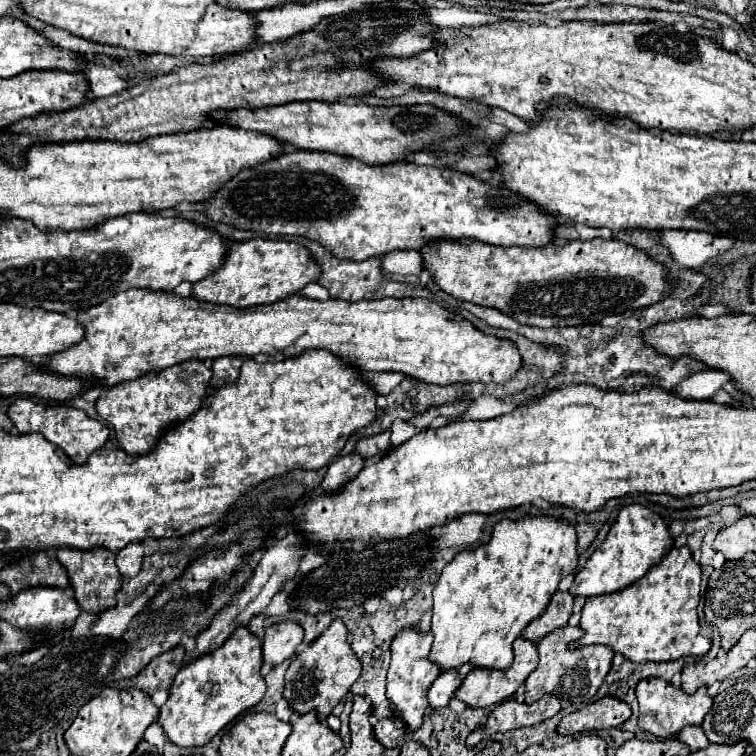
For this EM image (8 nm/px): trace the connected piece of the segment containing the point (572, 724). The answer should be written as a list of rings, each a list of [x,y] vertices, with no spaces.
[[[605,696],[585,706],[583,710],[565,716],[557,726],[557,732],[561,736],[571,736],[585,730],[615,728],[615,726],[621,726],[629,716],[631,716],[631,708],[627,702],[613,696]]]

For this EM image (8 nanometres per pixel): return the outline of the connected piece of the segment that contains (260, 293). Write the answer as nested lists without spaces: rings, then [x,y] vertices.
[[[253,238],[245,242],[231,242],[221,270],[193,284],[191,296],[203,302],[227,304],[235,308],[251,308],[257,304],[271,304],[283,300],[291,294],[299,294],[301,288],[309,282],[315,282],[319,274],[321,268],[311,258],[309,250],[299,246],[297,242]]]

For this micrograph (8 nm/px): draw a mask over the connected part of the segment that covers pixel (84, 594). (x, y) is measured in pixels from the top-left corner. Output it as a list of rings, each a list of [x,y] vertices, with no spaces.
[[[97,546],[93,550],[75,550],[75,548],[59,548],[57,560],[67,568],[71,588],[75,590],[75,598],[79,606],[87,612],[101,614],[115,606],[115,596],[121,588],[121,574],[115,566],[115,554]]]

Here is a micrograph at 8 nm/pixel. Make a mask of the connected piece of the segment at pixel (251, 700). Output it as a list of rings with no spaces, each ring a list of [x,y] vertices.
[[[239,626],[217,650],[205,654],[205,656],[197,656],[195,660],[187,662],[173,686],[169,688],[169,702],[161,708],[159,712],[159,724],[163,726],[167,738],[177,744],[177,746],[203,746],[207,744],[217,732],[221,732],[229,722],[233,722],[241,712],[253,708],[255,704],[261,702],[263,694],[265,694],[265,680],[261,678],[259,670],[261,670],[263,658],[261,658],[261,638],[257,638],[255,634],[249,632],[247,626]]]

